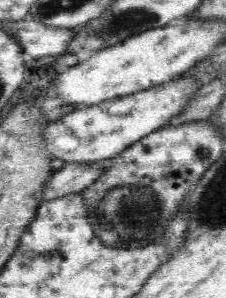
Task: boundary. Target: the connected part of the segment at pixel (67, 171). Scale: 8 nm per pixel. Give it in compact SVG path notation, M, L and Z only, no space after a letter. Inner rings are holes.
M66 162L62 170L53 173L53 177L46 183L41 201L50 201L58 197L66 197L74 193L84 192L107 171L111 163L103 162Z

